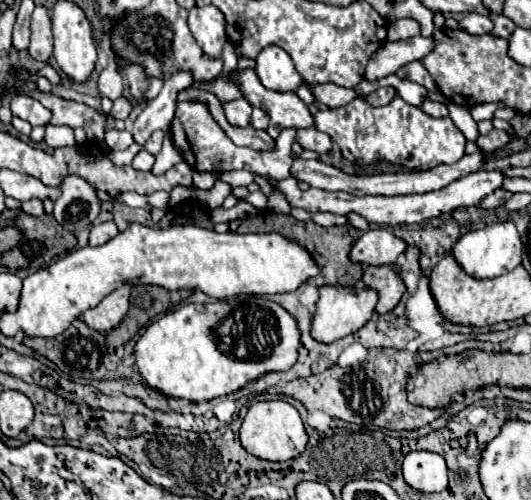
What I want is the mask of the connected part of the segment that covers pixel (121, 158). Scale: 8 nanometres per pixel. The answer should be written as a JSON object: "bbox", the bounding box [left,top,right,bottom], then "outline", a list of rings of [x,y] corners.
{"bbox":[108,143,138,165],"outline":[[[134,143],[132,147],[128,147],[126,151],[118,151],[118,153],[114,153],[114,151],[108,151],[108,159],[114,163],[114,165],[130,165],[130,161],[134,159],[134,155],[138,153],[138,143]]]}

